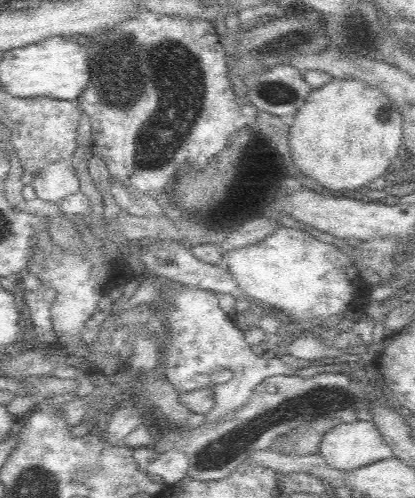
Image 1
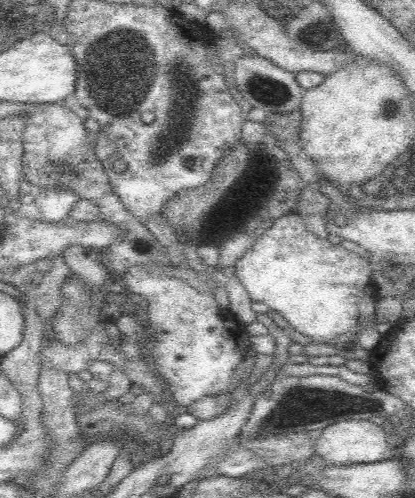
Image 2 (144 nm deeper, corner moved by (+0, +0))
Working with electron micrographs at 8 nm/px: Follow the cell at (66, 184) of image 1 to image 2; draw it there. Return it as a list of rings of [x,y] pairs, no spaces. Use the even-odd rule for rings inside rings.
[[[48,188],[36,198],[36,206],[40,208],[44,222],[62,222],[68,218],[72,206],[80,200],[76,192],[66,188]]]

